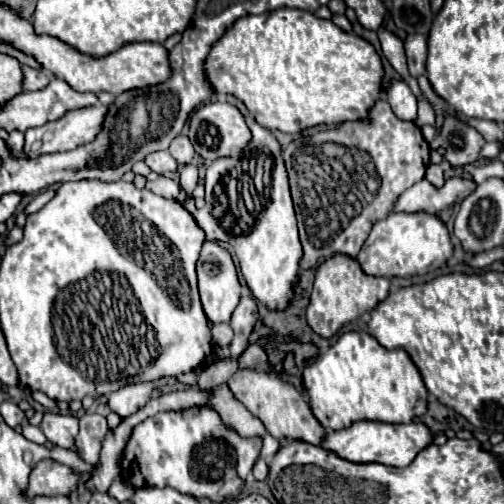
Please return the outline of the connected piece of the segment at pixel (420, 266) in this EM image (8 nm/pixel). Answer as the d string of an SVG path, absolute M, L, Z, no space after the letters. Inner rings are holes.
M398 212L390 214L384 220L378 220L372 226L362 250L356 256L356 262L360 264L362 272L370 276L412 278L438 270L450 256L452 256L450 234L438 216L426 212L416 214Z

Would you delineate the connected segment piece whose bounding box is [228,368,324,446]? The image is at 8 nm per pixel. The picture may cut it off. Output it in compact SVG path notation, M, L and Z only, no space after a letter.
M244 368L244 370L240 370L240 374L234 374L228 380L228 388L238 402L242 402L256 418L262 420L266 432L272 434L274 438L278 438L278 440L300 440L300 442L308 442L312 446L318 446L322 442L324 428L314 418L304 396L292 384L280 380L276 374L270 376L268 372L262 374L258 370Z

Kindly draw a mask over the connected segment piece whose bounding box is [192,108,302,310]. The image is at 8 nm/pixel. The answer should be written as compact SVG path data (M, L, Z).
M242 108L242 114L252 132L252 140L248 142L246 150L242 150L240 158L230 162L228 158L218 158L206 168L206 206L202 210L196 210L192 216L196 218L198 226L206 232L206 240L228 242L234 248L240 264L240 272L248 288L252 290L254 298L258 298L268 308L284 310L292 296L292 282L298 276L298 260L302 256L294 206L290 198L288 172L286 172L280 142L276 140L276 136L264 126L258 126L246 108Z

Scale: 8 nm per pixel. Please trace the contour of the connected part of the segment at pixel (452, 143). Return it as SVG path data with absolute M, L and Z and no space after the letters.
M446 118L440 134L432 140L430 148L444 148L444 160L452 168L460 168L466 164L474 164L484 146L484 138L464 122L456 118Z

